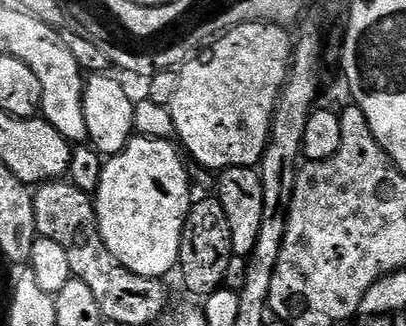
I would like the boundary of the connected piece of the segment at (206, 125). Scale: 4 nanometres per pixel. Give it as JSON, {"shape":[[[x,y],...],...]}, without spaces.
{"shape":[[[242,23],[222,32],[204,55],[191,60],[188,58],[182,64],[184,67],[178,68],[177,89],[169,105],[174,134],[177,139],[179,137],[182,150],[188,156],[191,154],[201,166],[212,167],[212,172],[218,173],[225,167],[255,167],[262,164],[267,141],[271,138],[275,107],[292,67],[293,39],[287,34],[288,28],[278,27],[276,23]]]}

